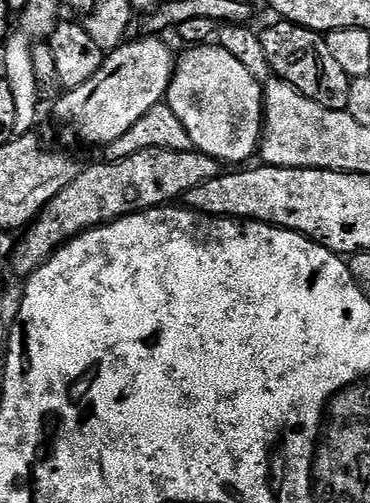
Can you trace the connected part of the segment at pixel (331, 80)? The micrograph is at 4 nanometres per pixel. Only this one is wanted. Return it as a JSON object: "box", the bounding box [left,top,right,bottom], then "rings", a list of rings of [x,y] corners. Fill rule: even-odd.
{"box":[259,23,352,111],"rings":[[[276,23],[280,24],[272,24],[259,33],[271,71],[279,79],[295,86],[306,98],[326,106],[326,110],[345,111],[350,102],[352,80],[346,70],[338,66],[334,54],[330,54],[330,46],[326,46],[324,36],[319,32],[311,32],[301,24]]]}

